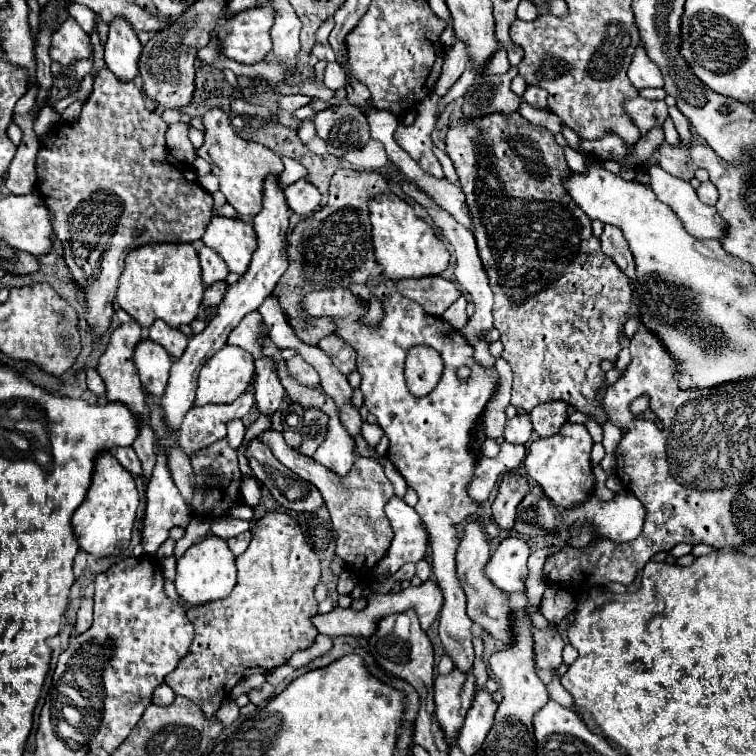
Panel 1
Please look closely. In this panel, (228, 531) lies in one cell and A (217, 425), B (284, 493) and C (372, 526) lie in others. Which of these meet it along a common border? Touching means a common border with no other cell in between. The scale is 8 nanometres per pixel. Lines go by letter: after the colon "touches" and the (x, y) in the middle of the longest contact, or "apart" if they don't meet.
A: apart
B: apart
C: apart

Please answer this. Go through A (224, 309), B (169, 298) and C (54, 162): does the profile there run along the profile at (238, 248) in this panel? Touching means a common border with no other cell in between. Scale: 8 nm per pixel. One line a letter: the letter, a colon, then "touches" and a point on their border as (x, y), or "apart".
A: touches (255, 249)
B: touches (216, 253)
C: touches (205, 228)

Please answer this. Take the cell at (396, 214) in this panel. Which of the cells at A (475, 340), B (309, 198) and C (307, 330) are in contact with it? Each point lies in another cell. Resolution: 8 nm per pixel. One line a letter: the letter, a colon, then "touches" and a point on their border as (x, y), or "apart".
A: touches (440, 235)
B: apart
C: touches (371, 227)

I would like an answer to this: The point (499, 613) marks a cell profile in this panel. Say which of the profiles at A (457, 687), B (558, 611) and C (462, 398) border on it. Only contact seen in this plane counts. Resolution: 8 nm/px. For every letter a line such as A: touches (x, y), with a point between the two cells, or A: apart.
A: apart
B: apart
C: touches (461, 584)

